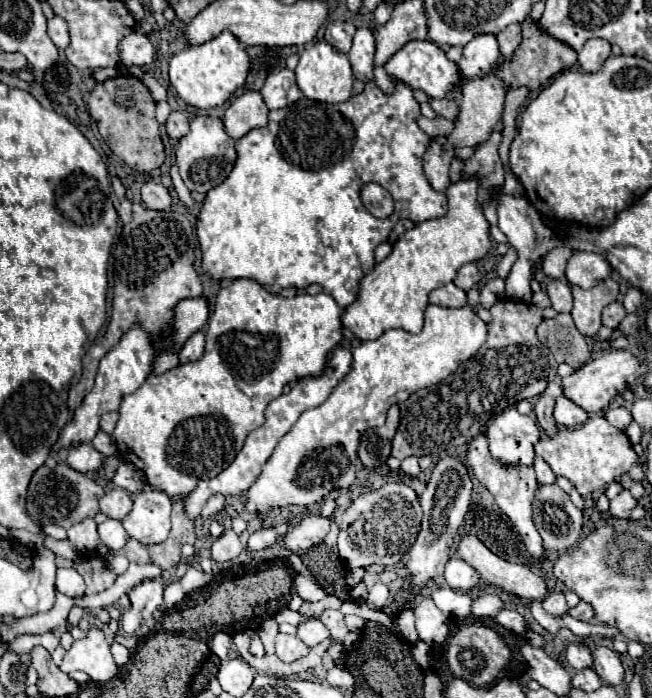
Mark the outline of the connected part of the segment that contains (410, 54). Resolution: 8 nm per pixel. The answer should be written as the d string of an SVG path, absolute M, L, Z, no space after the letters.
M411 40L407 42L387 64L385 64L387 74L395 80L395 82L403 82L407 86L411 86L413 90L423 90L427 96L431 98L451 98L451 94L457 92L459 86L459 72L457 72L457 64L449 62L445 52L429 42L429 40Z

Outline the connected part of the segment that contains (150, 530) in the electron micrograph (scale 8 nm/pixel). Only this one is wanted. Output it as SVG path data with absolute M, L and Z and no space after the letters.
M153 488L141 490L133 498L133 510L121 520L125 532L143 546L159 544L167 538L171 510L161 510L161 492Z

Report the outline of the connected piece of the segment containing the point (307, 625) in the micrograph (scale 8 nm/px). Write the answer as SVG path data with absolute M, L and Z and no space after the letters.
M311 618L307 622L303 622L299 626L299 632L297 636L307 644L307 646L317 646L319 642L323 642L327 636L329 636L329 630L327 626L319 620L319 618Z

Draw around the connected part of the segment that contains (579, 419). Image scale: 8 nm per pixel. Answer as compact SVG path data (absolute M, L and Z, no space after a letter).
M559 396L553 418L559 426L573 428L573 426L581 426L587 422L587 412L583 408L579 408L577 404L573 404L571 400L567 400L565 396Z

